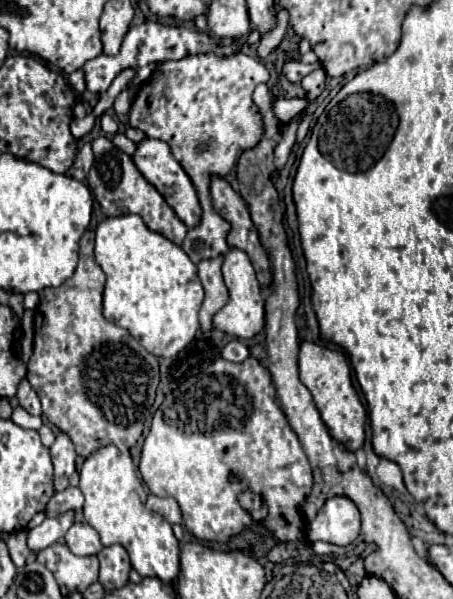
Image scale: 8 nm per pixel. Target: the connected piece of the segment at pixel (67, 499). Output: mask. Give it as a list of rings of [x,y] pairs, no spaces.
[[[69,486],[69,488],[65,488],[63,492],[57,492],[57,494],[49,500],[49,504],[47,504],[47,508],[45,508],[45,516],[47,516],[47,518],[49,518],[49,516],[59,516],[61,512],[67,512],[67,510],[77,512],[77,510],[81,510],[81,508],[83,508],[83,494],[81,494],[81,490]]]

